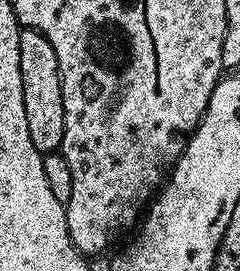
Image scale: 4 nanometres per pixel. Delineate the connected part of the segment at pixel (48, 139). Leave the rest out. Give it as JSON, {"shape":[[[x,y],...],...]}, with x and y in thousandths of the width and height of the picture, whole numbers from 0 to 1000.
{"shape":[[[96,103],[79,125],[88,199],[88,317],[104,362],[104,439],[121,461],[121,513],[183,568],[250,557],[271,494],[271,391],[254,347],[254,288],[238,185],[204,170],[204,140],[133,103]]]}

